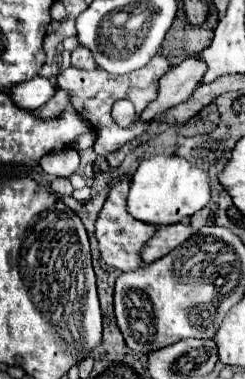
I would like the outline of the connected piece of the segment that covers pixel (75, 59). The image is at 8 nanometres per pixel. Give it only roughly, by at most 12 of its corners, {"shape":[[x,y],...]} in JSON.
{"shape":[[87,46],[71,52],[71,64],[85,70],[97,68]]}

